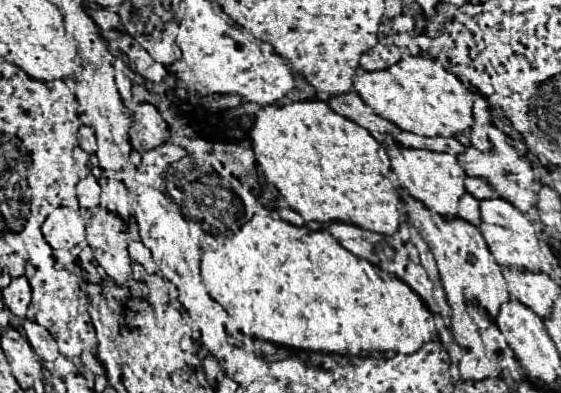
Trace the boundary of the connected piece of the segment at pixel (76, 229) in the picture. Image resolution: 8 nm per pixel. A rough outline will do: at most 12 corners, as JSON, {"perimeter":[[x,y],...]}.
{"perimeter":[[71,208],[53,210],[43,238],[55,250],[73,250],[85,238]]}

